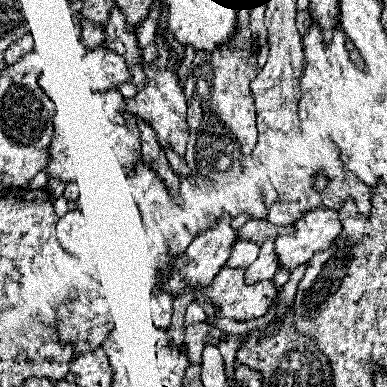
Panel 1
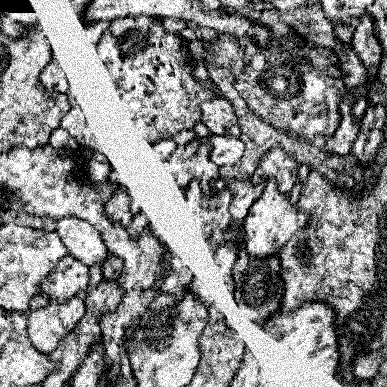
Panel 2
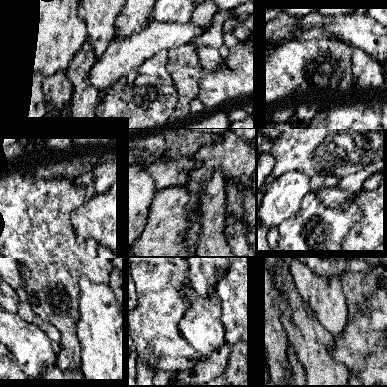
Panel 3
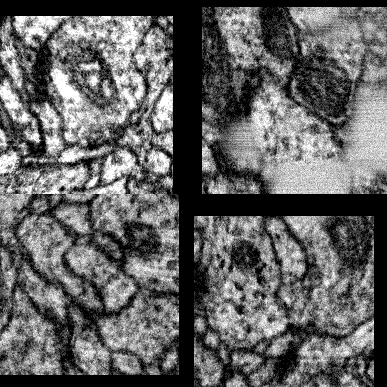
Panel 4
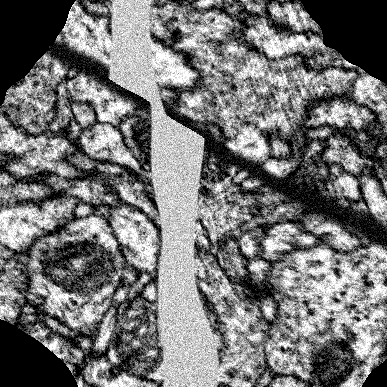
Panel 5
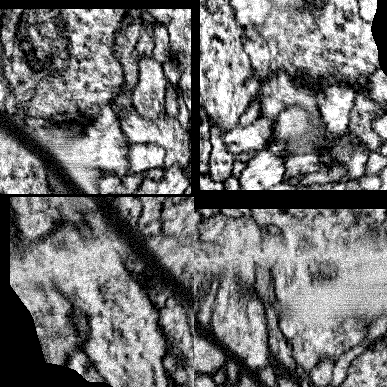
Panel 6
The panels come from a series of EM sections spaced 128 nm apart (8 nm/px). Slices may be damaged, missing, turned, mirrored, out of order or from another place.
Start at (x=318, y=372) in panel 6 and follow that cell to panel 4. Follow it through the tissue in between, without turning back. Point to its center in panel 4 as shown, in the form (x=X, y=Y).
(x=125, y=363)

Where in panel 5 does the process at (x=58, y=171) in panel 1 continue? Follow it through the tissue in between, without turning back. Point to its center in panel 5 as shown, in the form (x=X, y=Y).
(x=16, y=228)

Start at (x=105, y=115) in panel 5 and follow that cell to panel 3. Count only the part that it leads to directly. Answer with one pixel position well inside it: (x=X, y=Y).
(x=160, y=276)

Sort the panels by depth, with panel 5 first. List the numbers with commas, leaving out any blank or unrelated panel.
5, 3, 2, 4, 6, 1

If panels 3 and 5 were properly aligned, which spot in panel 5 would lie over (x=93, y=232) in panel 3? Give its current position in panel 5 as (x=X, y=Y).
(x=254, y=150)

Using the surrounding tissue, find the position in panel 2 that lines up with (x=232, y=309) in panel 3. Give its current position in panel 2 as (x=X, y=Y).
(x=127, y=355)

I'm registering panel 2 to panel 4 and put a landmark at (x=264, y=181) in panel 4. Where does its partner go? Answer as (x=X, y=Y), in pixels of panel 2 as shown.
(x=338, y=370)

